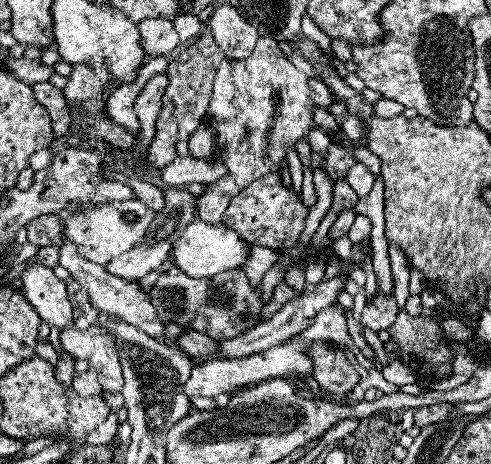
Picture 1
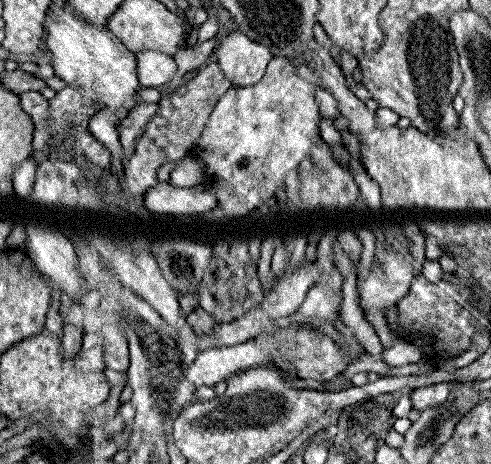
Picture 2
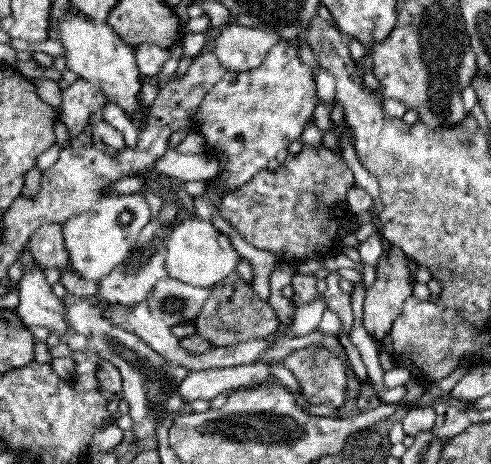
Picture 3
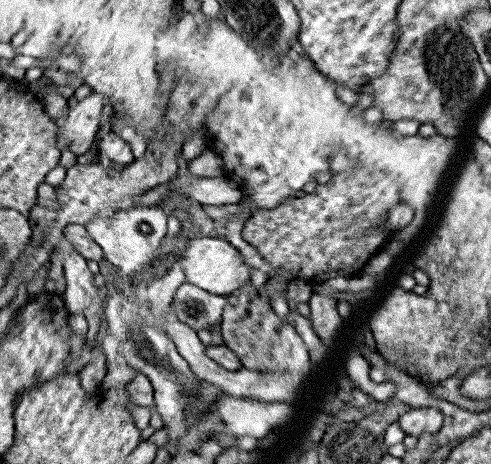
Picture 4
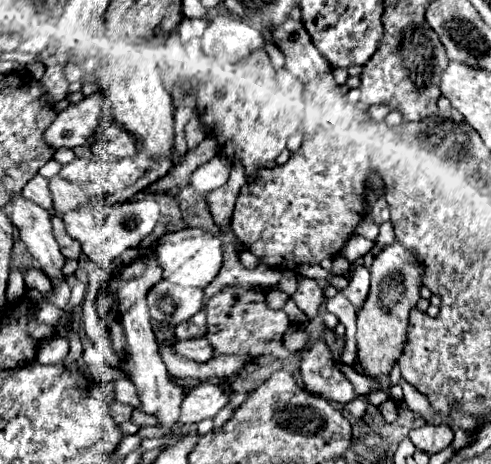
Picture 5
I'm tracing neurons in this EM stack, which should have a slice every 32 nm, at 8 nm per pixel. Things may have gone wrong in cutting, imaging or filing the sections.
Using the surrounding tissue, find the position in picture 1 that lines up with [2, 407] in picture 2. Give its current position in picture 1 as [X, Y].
[12, 431]

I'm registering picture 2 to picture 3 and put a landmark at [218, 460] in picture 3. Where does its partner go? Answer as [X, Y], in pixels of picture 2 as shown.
[220, 451]

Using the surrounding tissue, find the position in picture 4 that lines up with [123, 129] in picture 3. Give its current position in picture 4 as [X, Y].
[132, 140]

